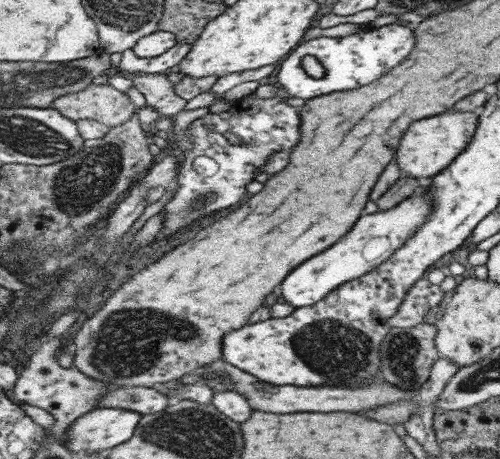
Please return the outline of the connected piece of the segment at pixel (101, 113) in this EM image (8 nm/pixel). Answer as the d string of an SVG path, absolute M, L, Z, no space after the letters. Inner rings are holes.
M93 84L79 93L63 95L53 102L52 107L73 121L97 119L111 128L127 123L137 112L131 97L110 84Z

